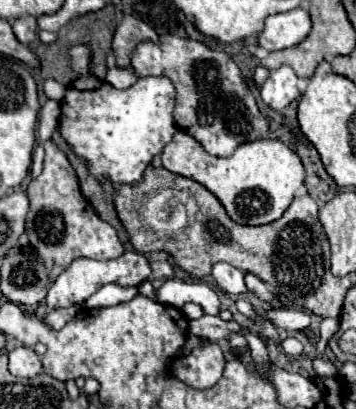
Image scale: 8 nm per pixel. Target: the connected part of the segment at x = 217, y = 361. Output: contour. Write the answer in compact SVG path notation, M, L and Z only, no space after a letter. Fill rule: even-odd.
M216 342L192 350L190 356L176 358L170 364L170 374L192 386L192 388L210 388L216 384L224 372L224 354Z

